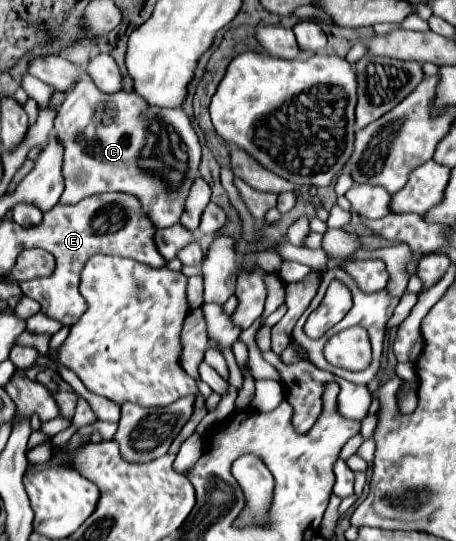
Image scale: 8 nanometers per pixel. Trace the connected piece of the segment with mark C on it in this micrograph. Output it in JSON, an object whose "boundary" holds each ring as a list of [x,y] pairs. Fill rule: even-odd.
{"boundary":[[[42,56],[34,60],[28,68],[28,72],[46,84],[52,84],[58,90],[70,90],[78,80],[78,84],[66,94],[64,102],[60,104],[58,118],[54,122],[54,136],[64,146],[64,162],[62,162],[62,174],[64,174],[64,192],[60,202],[64,204],[76,204],[86,196],[100,194],[100,192],[124,192],[140,198],[140,206],[144,214],[148,214],[150,222],[156,228],[172,226],[180,220],[184,212],[184,202],[188,198],[188,192],[192,188],[192,182],[198,178],[198,164],[200,164],[200,142],[198,136],[190,124],[190,118],[176,108],[156,108],[148,106],[144,98],[140,98],[136,92],[116,92],[106,94],[96,88],[96,84],[86,78],[86,70],[78,64],[68,62],[62,56]]]}

